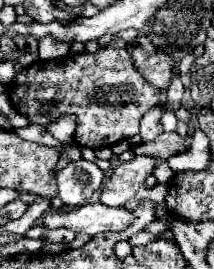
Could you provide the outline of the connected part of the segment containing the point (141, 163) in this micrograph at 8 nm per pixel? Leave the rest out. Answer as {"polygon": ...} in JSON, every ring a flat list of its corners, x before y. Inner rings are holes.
{"polygon":[[136,157,130,163,116,165,116,169,112,171,112,175,108,177,102,189,100,203,108,207,122,207,130,199,136,201,152,199,156,203,164,201,166,187,152,187,152,189,144,187,144,181,154,167,156,167,156,159,152,157]]}

